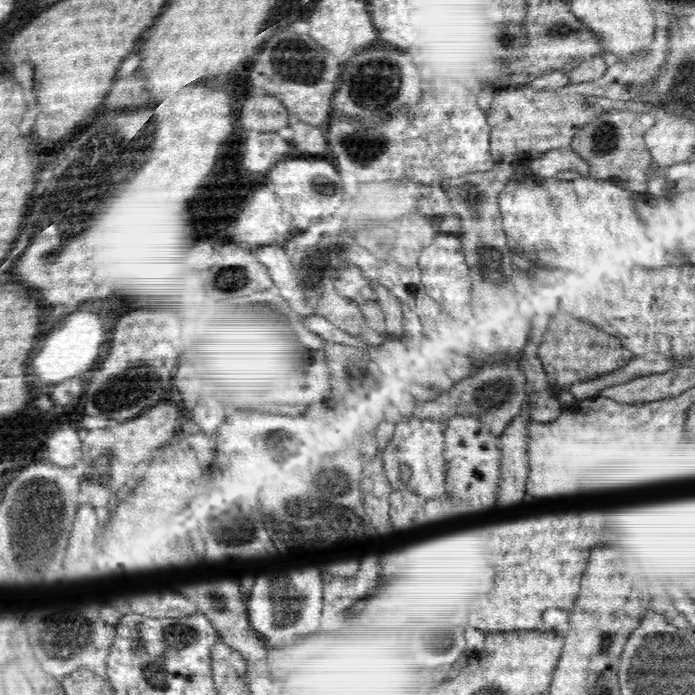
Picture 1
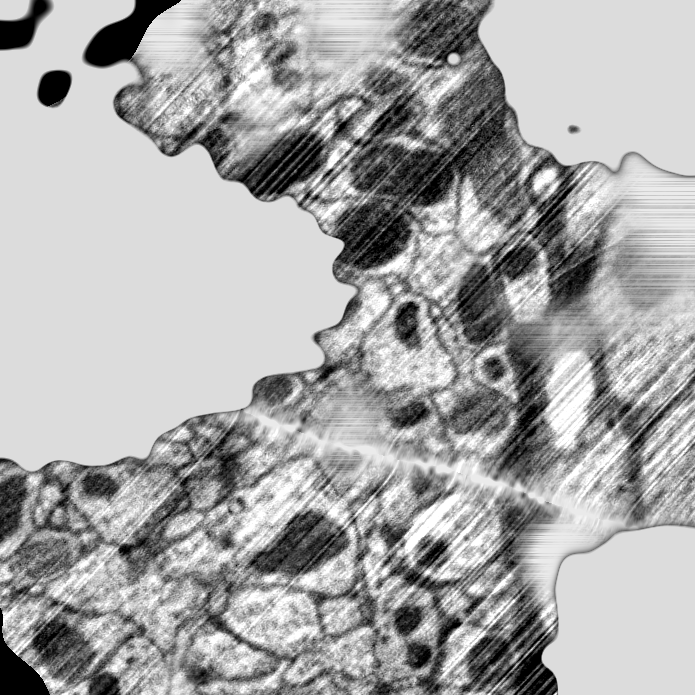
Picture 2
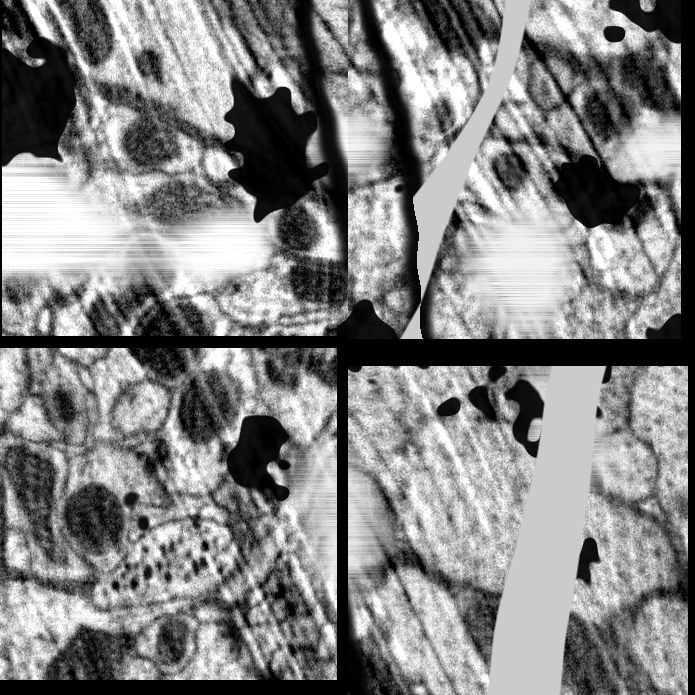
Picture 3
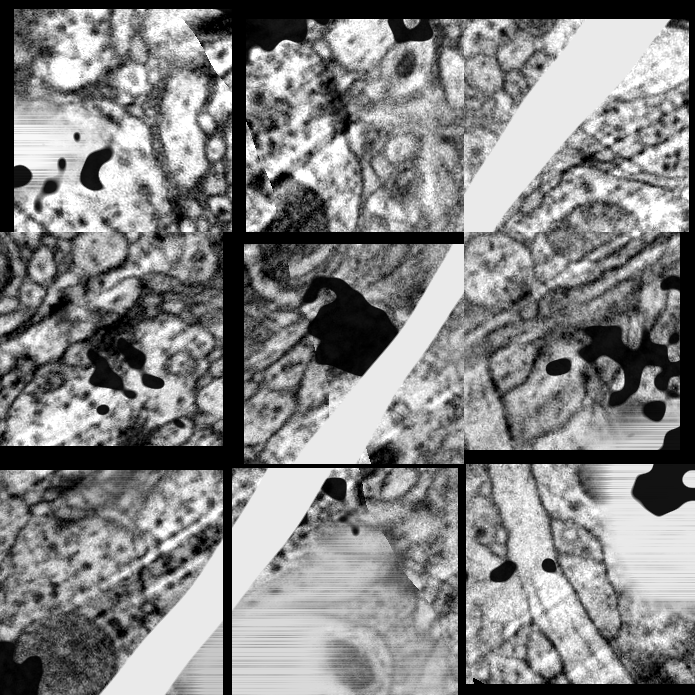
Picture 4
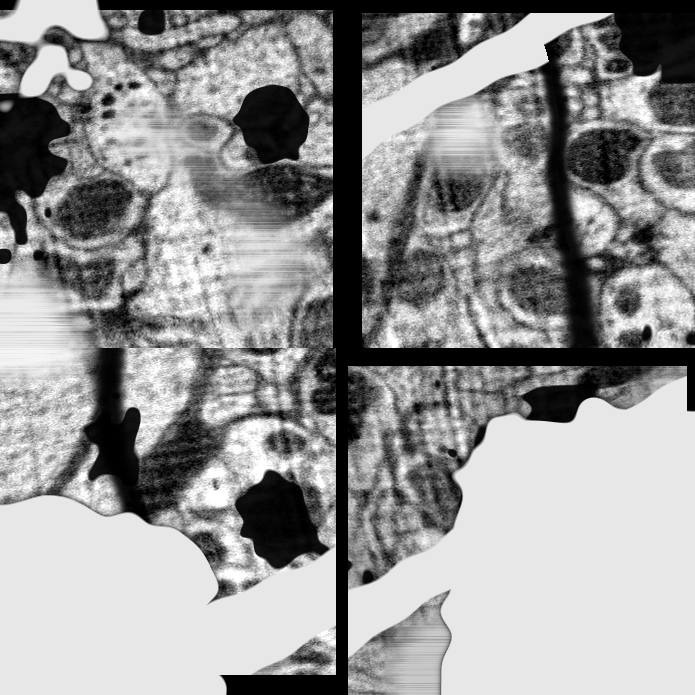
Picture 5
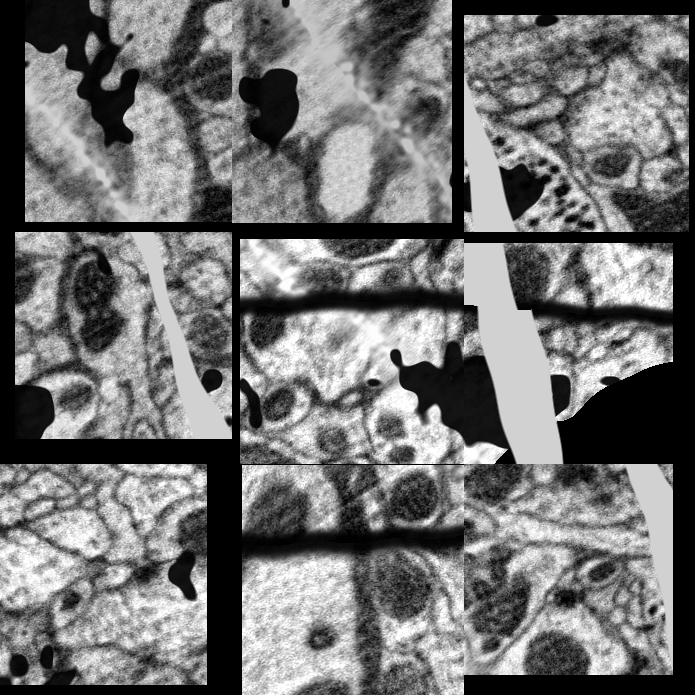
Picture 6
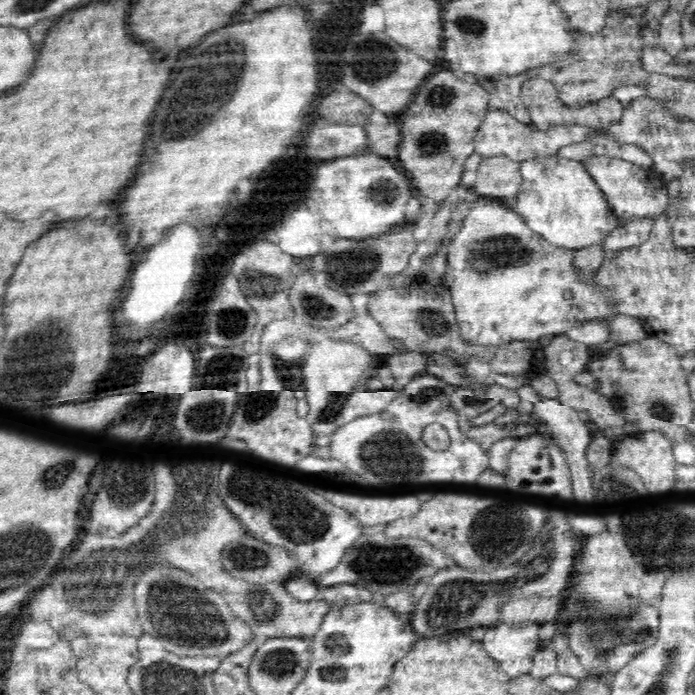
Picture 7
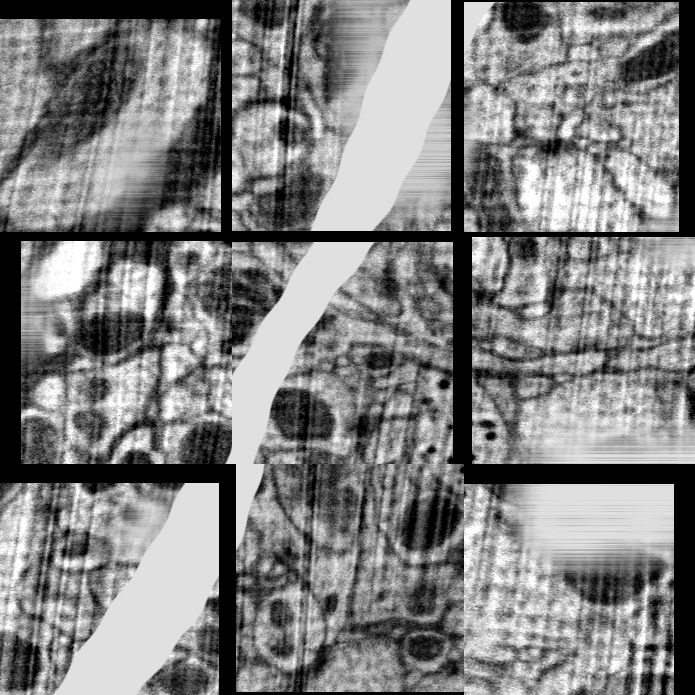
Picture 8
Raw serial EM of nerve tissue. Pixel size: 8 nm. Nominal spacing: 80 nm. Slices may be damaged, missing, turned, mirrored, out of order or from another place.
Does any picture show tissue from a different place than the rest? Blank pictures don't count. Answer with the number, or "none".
4

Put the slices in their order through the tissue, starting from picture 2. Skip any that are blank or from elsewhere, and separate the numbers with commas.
2, 7, 3, 6, 5, 8, 1

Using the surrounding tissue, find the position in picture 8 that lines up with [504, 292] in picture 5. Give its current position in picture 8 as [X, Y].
[14, 584]

